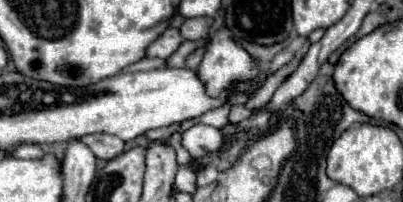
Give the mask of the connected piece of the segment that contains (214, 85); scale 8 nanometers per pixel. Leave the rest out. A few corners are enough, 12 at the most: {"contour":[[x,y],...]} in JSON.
{"contour":[[212,36],[198,74],[210,96],[254,78],[260,64],[230,38]]}

